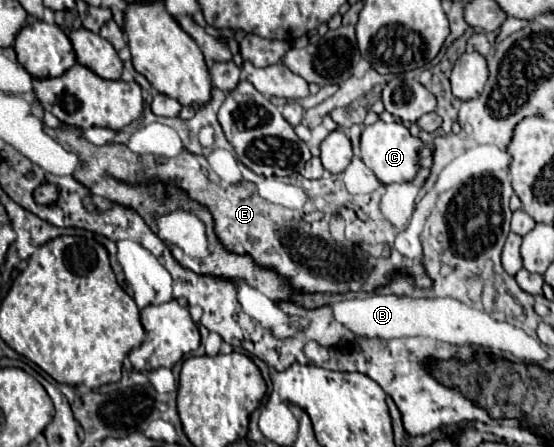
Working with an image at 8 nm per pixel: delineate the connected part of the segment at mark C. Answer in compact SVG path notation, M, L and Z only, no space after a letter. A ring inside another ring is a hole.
M379 120L373 126L365 126L363 134L361 134L361 160L365 162L365 166L369 170L373 170L373 174L383 184L411 182L419 172L419 160L421 160L419 152L421 152L421 148L423 148L421 138L411 136L409 130L399 122L385 124L383 120Z

